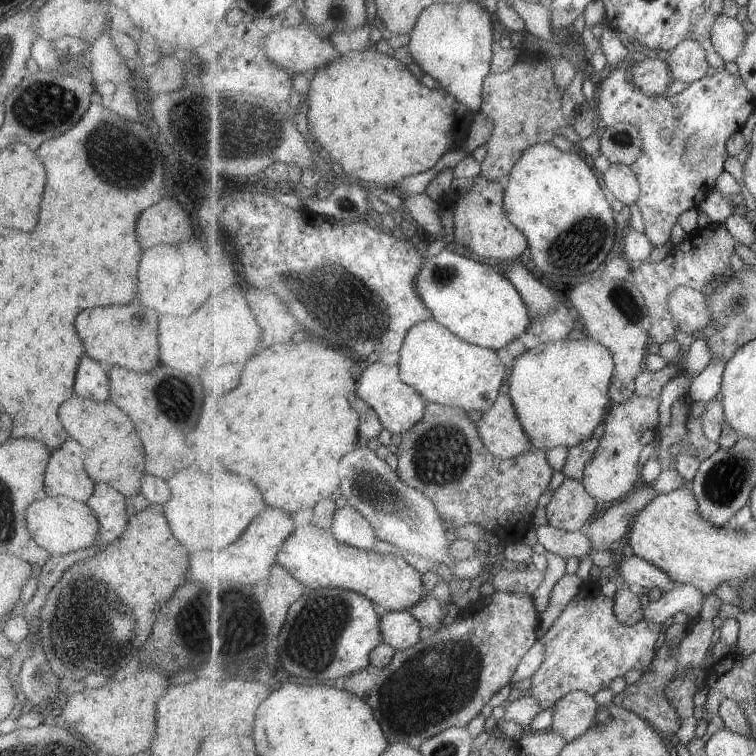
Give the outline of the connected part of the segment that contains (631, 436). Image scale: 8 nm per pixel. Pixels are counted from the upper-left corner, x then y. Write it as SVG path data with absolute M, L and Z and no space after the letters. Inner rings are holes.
M665 366L660 372L644 369L636 379L636 394L628 402L613 403L608 411L605 423L605 436L601 438L599 449L587 462L584 471L585 489L603 502L626 499L642 482L639 473L641 450L655 437L658 424L659 406L661 406L661 390L663 386L677 376L685 375L682 367Z

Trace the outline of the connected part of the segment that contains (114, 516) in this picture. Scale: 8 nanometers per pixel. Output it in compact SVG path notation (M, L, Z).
M105 482L94 484L91 495L85 502L93 516L97 518L97 537L93 546L99 550L101 546L115 541L128 524L126 498Z

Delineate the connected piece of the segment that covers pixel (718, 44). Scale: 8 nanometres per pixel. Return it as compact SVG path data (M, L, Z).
M723 14L713 24L712 42L719 55L727 62L736 62L743 50L747 38L745 26L737 20Z

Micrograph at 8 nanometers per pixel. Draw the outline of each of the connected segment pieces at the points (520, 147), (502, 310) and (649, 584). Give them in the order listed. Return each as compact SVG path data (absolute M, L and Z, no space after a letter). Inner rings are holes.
M520 50L523 55L519 56L518 64L509 68L508 72L502 74L492 73L487 80L485 80L483 101L480 107L481 114L491 120L493 130L491 136L487 140L489 152L485 156L482 163L482 177L491 181L505 182L509 174L513 171L513 166L520 162L521 156L526 149L540 143L549 143L555 136L563 136L568 139L573 146L578 148L581 141L579 134L569 126L565 119L565 112L561 108L562 91L557 86L555 75L555 66L549 60L548 56L533 50Z
M446 247L437 256L426 258L426 263L416 278L416 290L421 300L425 302L425 306L431 310L432 319L447 326L459 338L478 346L499 351L503 346L508 346L509 342L521 337L521 334L525 334L525 330L528 330L531 324L529 310L520 291L511 280L505 278L492 263L485 260L477 262L474 256L467 258L451 252Z
M636 555L620 560L618 568L620 576L634 590L659 588L667 593L677 586L667 572Z

